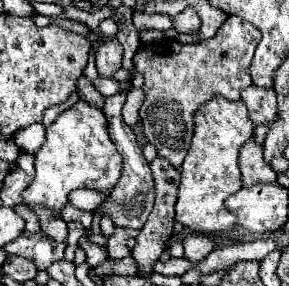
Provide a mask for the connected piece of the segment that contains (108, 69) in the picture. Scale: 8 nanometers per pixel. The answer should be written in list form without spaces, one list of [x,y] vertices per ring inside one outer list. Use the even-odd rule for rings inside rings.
[[[116,36],[102,40],[100,50],[96,52],[96,70],[102,78],[112,78],[122,66],[122,46]]]

